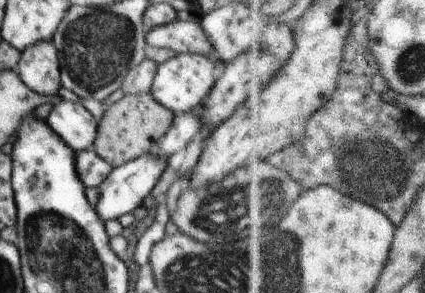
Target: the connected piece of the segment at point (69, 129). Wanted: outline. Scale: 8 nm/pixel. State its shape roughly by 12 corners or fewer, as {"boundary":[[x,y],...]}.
{"boundary":[[62,99],[45,120],[75,152],[97,138],[81,99]]}

